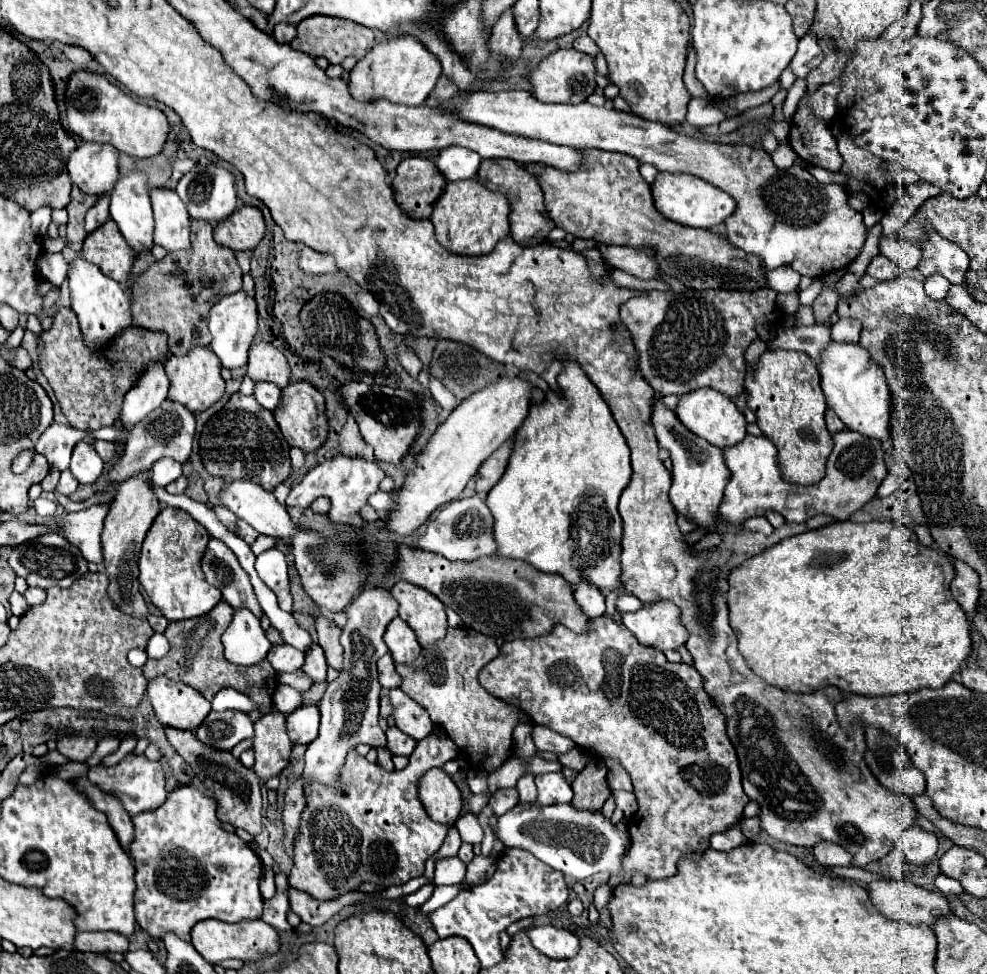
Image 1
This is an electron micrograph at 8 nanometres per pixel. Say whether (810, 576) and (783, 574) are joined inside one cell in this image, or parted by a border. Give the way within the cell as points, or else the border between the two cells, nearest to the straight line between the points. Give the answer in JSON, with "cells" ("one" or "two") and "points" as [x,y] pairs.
{"cells":"one","points":[[797,578]]}

